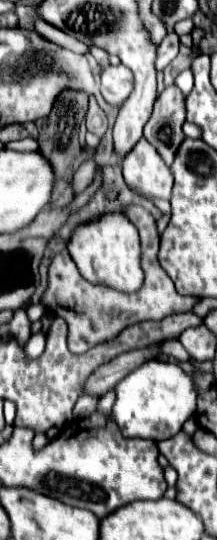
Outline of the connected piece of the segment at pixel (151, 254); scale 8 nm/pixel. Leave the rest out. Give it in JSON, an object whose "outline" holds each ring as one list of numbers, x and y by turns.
{"outline":[[128,206,128,218,138,228,140,240,142,240,142,256,144,256,142,268,144,268,146,280,144,280,144,286,140,292,120,294,116,290,108,290,106,286,92,286,90,282,86,282,80,276,68,250,60,252,50,264,48,290,42,298,42,304,68,322,68,328,70,328,68,346,76,354,86,352,88,348,96,346,98,342,106,342,106,340,114,338,116,334,120,334,120,330,124,330,130,324,138,324,144,320,162,320,164,316,170,316,176,312,190,312,194,308,194,304,198,302,192,296,180,296,176,292,170,276,160,268,158,258,156,258,160,238,156,232,156,222,150,216,150,212,146,212,140,206]]}

